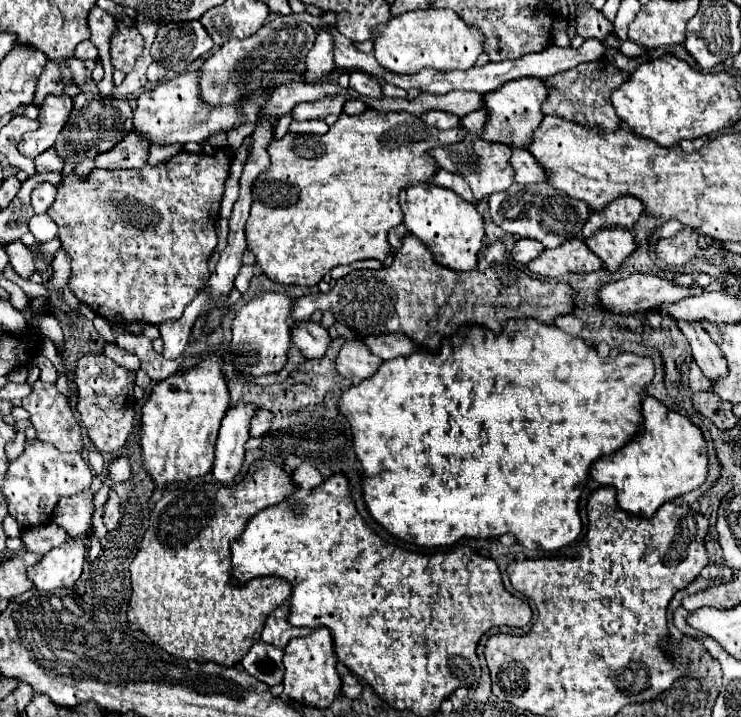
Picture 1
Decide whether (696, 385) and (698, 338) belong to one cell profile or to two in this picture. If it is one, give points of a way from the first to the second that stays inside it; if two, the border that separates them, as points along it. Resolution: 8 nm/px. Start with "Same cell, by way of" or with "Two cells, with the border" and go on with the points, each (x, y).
Two cells, with the border (692, 361), (697, 363), (703, 376), (713, 386)

